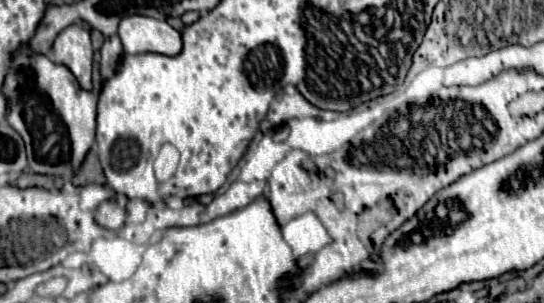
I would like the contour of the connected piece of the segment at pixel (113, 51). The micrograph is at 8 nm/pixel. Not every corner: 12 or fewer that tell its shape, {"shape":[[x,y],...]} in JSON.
{"shape":[[118,35],[104,41],[100,73],[102,79],[114,75],[122,59]]}

